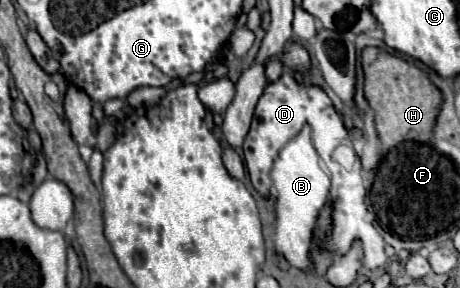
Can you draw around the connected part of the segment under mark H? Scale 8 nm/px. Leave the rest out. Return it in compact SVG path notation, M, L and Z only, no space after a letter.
M366 47L362 51L362 67L366 75L364 95L376 113L376 131L380 135L382 155L386 155L402 141L428 143L432 139L432 131L442 105L442 93L430 81L430 77L420 67L376 47Z

